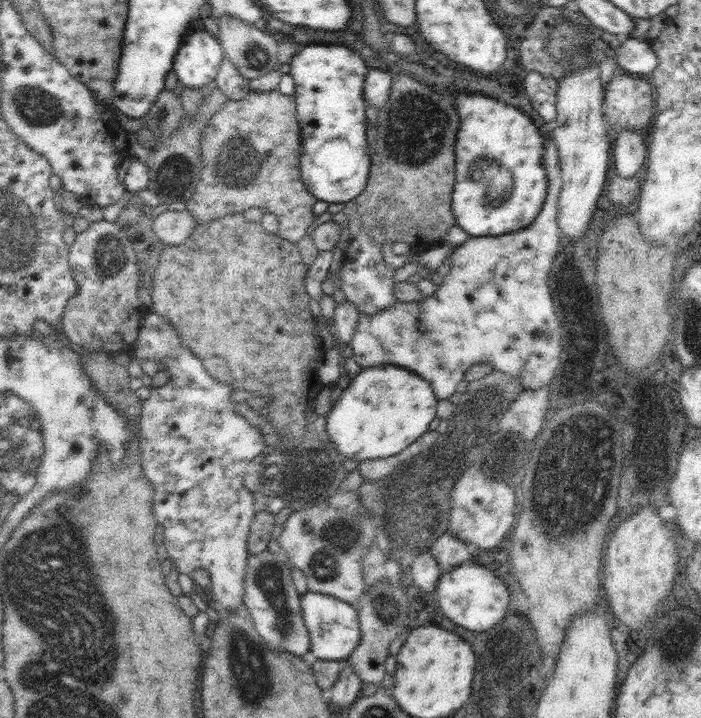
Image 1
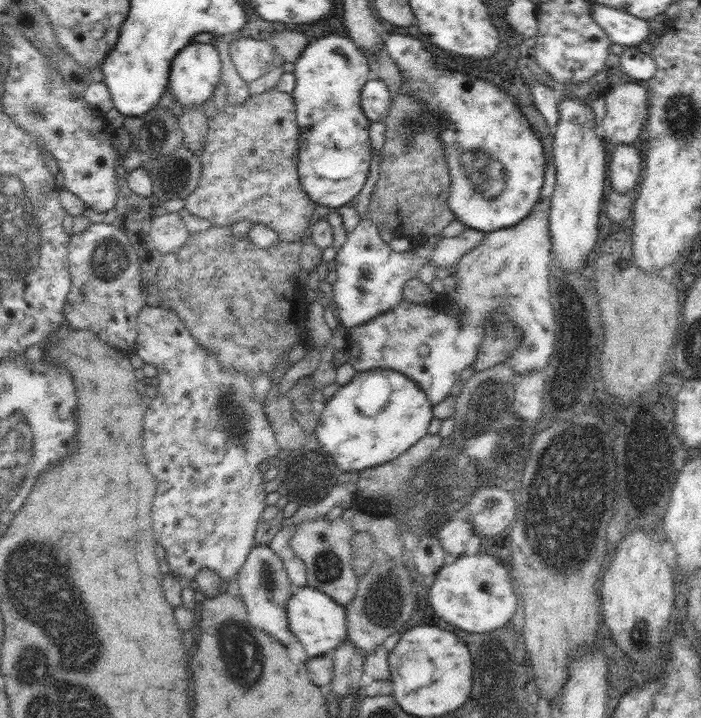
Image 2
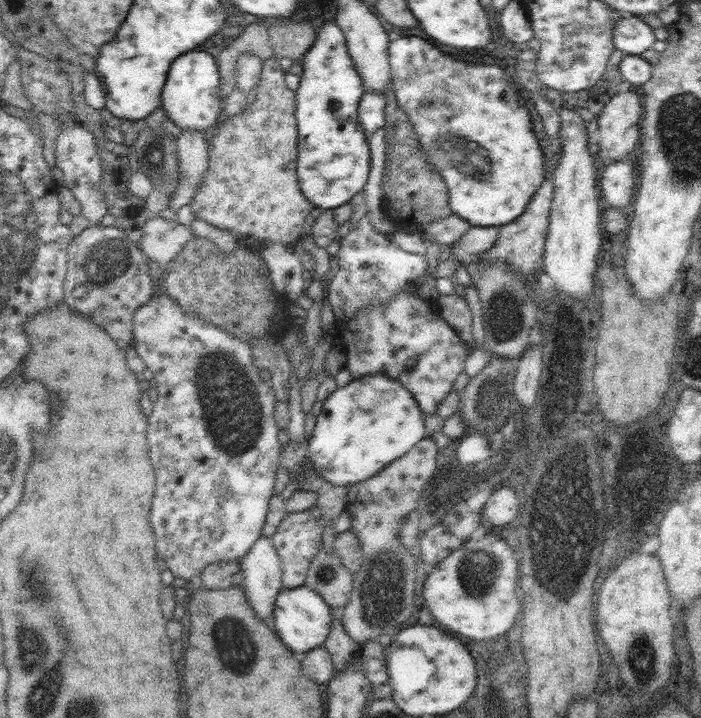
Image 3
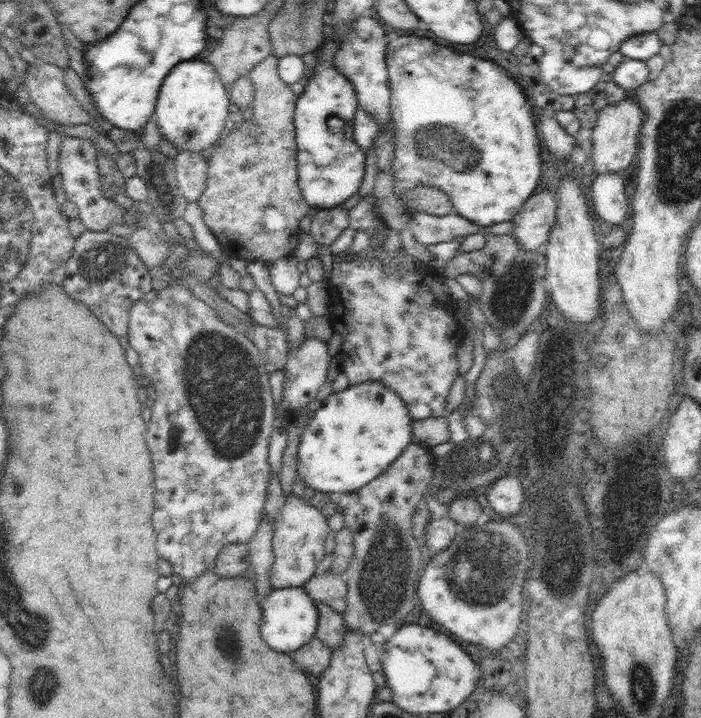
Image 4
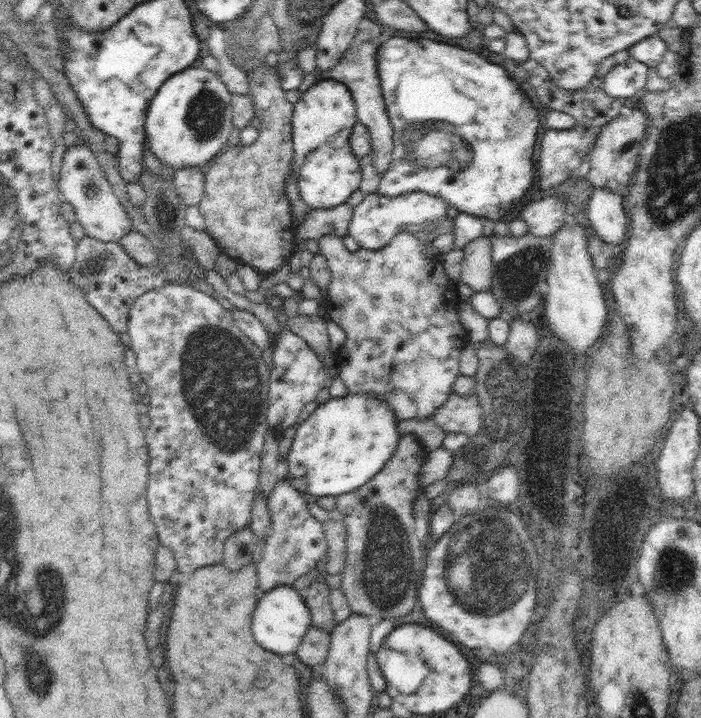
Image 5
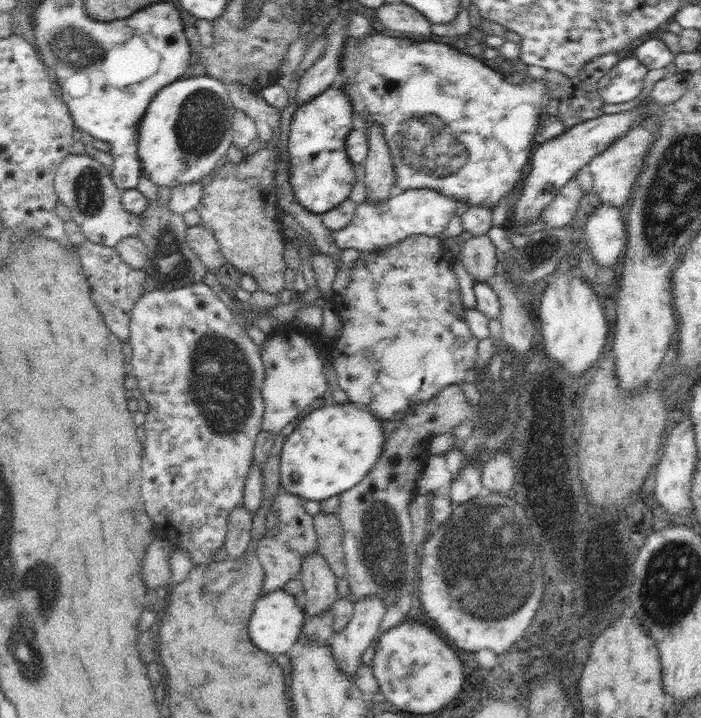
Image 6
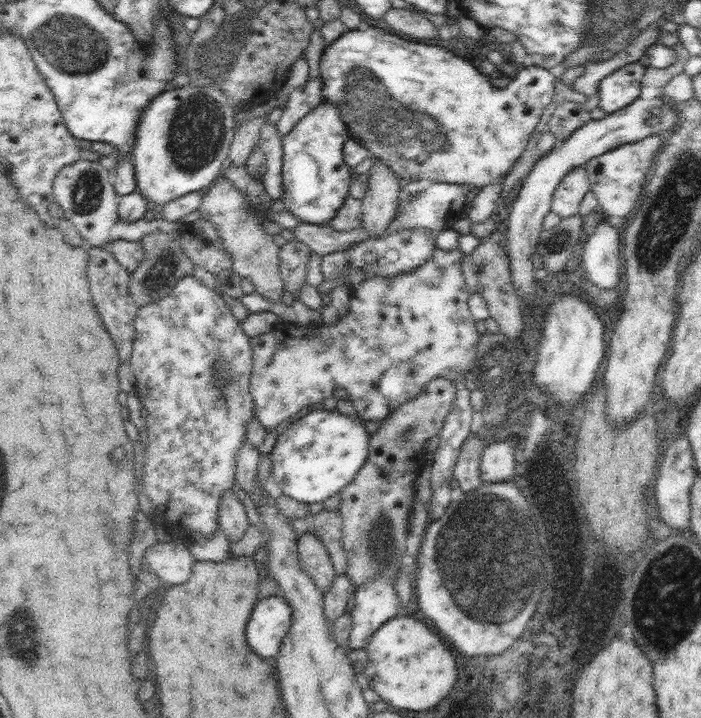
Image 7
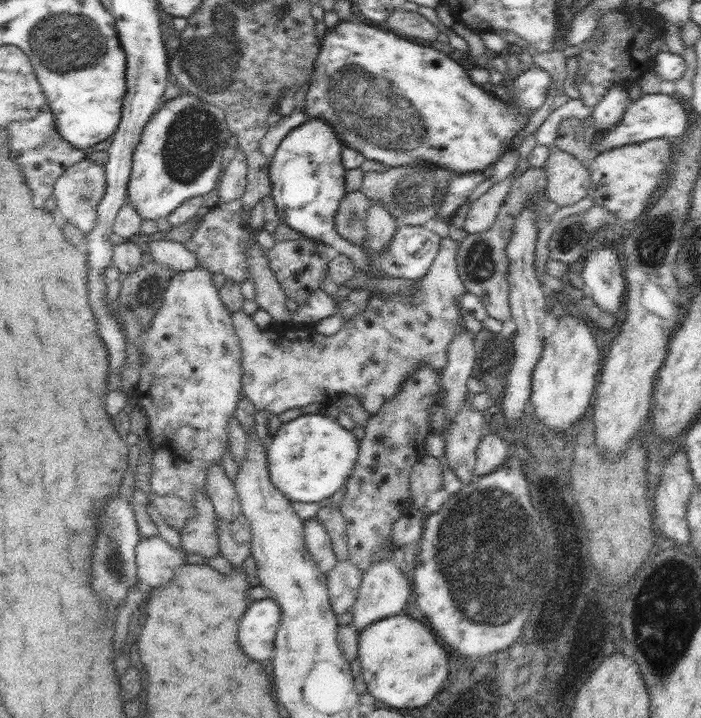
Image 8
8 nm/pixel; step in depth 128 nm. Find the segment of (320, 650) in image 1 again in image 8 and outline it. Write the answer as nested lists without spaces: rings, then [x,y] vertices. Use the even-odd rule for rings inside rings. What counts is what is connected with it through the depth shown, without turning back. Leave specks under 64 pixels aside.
[[[267,596],[264,599],[252,600],[240,622],[238,640],[244,652],[262,662],[269,661],[275,648],[274,640],[280,626],[280,605]]]

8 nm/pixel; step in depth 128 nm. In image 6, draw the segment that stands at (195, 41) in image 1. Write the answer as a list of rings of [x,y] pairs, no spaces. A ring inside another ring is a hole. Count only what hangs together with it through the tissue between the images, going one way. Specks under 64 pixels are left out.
[[[210,75],[180,77],[167,84],[150,102],[139,128],[138,157],[143,171],[157,186],[176,187],[178,184],[200,181],[213,173],[226,158],[228,147],[233,142],[231,128],[235,107],[229,98],[224,82]]]

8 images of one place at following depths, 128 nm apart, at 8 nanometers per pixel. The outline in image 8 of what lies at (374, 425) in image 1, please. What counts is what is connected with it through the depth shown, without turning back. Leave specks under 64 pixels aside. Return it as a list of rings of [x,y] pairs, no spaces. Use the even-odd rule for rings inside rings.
[[[322,412],[304,413],[282,422],[278,434],[274,434],[272,444],[266,449],[269,477],[290,502],[320,503],[338,492],[353,474],[358,446],[354,432],[342,427],[337,419],[327,418]]]

